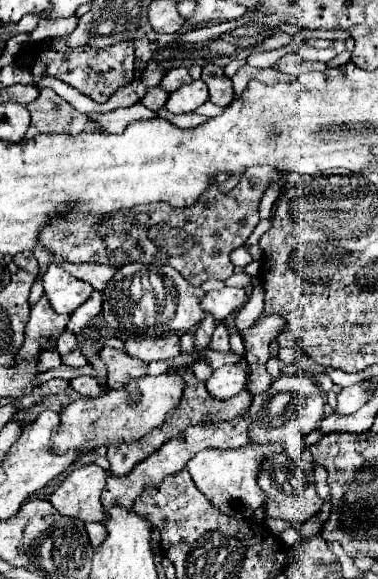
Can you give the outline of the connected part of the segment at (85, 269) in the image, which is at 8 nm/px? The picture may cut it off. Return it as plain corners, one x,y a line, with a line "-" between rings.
57,259
57,263
65,271
73,273
77,279
91,283
93,289
95,291
101,291
101,293
105,291
107,283
117,273
117,267
113,267
113,265
101,265
101,263
81,263
81,265
75,265
75,263
65,263
63,259

